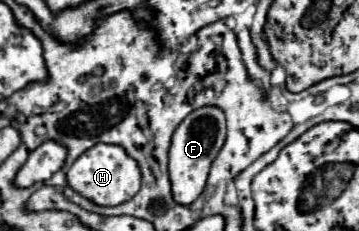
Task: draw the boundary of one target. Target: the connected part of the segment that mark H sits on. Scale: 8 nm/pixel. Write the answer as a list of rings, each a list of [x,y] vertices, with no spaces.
[[[95,144],[87,152],[83,152],[67,170],[69,186],[81,194],[83,198],[99,204],[99,206],[119,206],[131,200],[141,188],[139,166],[133,158],[125,154],[121,146],[113,144]]]

